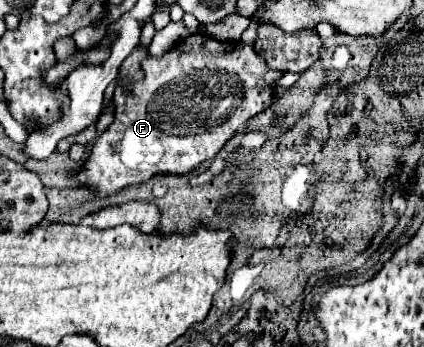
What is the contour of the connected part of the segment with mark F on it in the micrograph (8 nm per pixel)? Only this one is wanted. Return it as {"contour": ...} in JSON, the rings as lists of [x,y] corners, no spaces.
{"contour":[[[202,33],[176,41],[174,47],[160,57],[148,55],[140,63],[140,69],[144,73],[142,81],[124,79],[116,87],[114,123],[94,141],[86,167],[76,175],[86,187],[102,197],[130,185],[140,185],[158,173],[186,175],[202,161],[212,159],[230,137],[246,127],[248,119],[272,105],[276,81],[284,75],[284,71],[270,69],[266,59],[252,45],[242,41],[226,43]]]}

